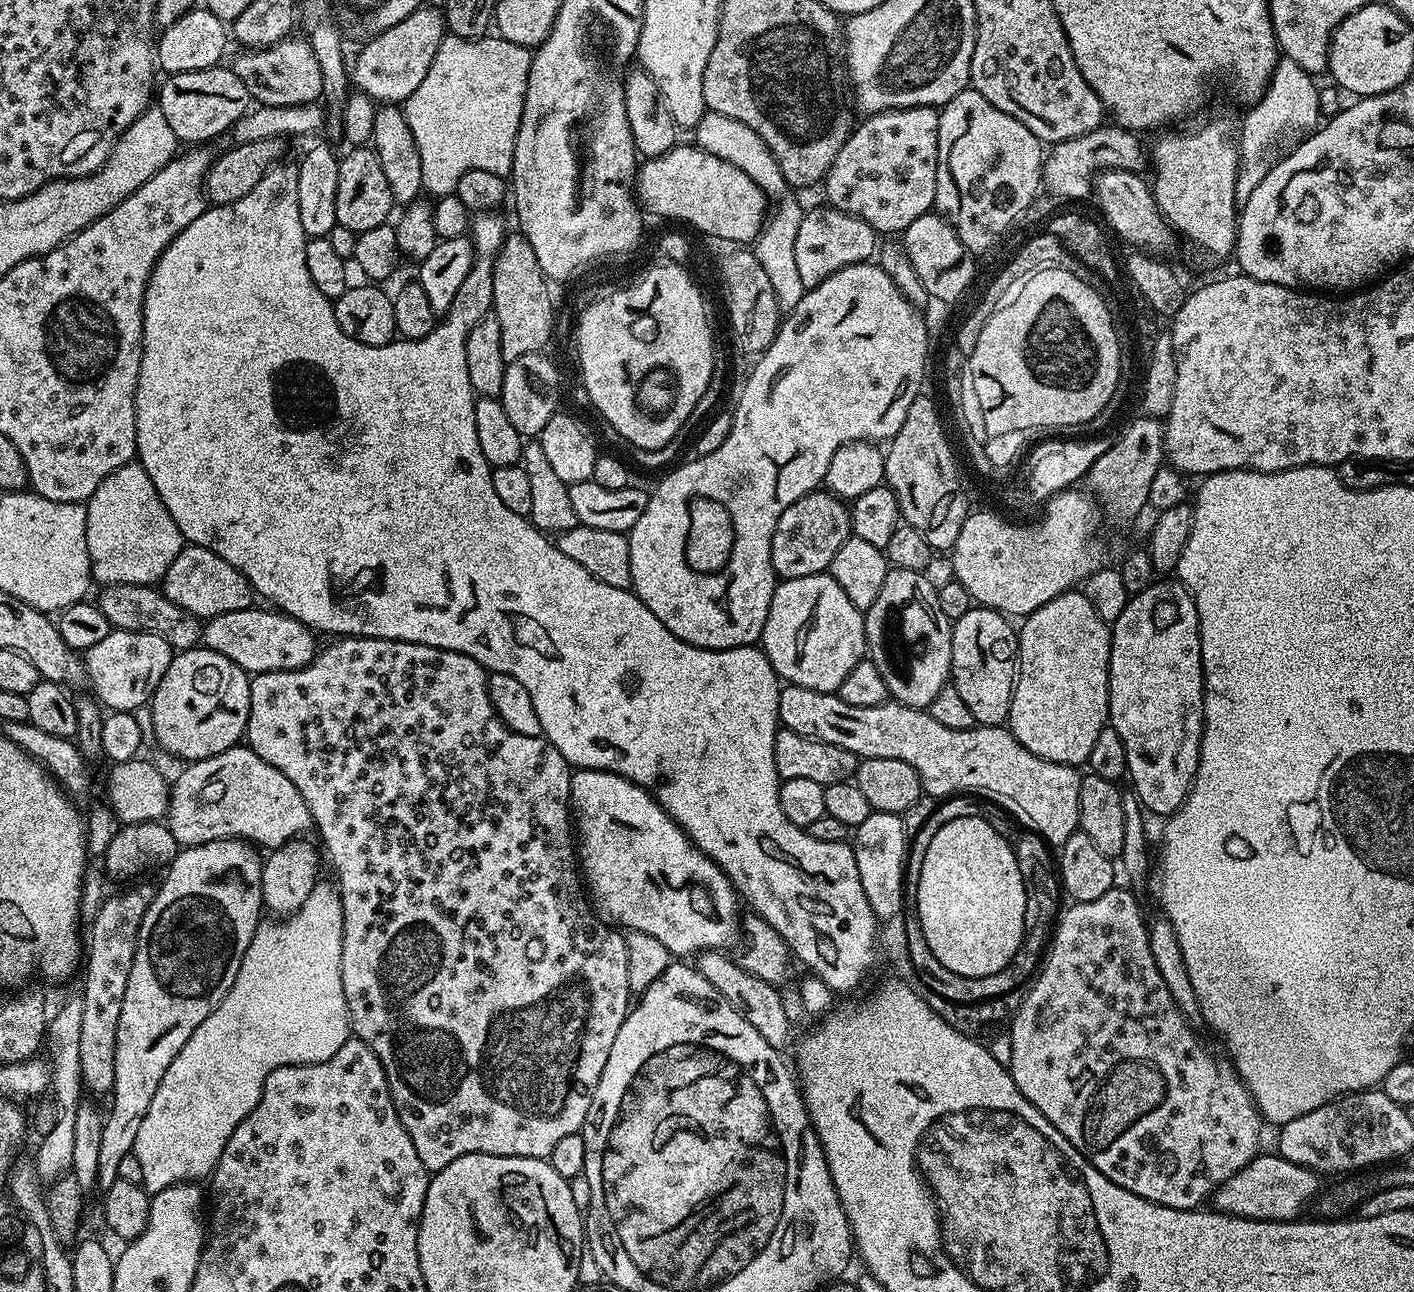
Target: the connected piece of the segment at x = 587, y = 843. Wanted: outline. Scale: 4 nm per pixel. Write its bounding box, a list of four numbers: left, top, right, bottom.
[570,768,742,958]

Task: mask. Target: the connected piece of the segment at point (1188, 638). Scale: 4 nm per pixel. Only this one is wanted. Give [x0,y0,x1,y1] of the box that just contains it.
[1108,578,1204,818]

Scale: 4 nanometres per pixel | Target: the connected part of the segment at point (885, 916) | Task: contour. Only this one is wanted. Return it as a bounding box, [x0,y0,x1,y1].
[854,811,910,921]

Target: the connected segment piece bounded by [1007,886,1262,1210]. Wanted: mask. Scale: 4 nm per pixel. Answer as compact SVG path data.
M1113 886L1102 898L1094 898L1094 902L1072 902L1059 913L1051 934L1046 955L1038 975L1031 981L1032 989L1024 992L1024 1001L1013 1018L1010 1031L1010 1069L1014 1082L1020 1093L1033 1104L1052 1125L1062 1133L1070 1143L1090 1161L1103 1176L1110 1178L1118 1186L1138 1194L1155 1204L1196 1210L1207 1201L1234 1174L1238 1174L1261 1151L1260 1124L1262 1117L1256 1101L1252 1099L1244 1079L1236 1072L1231 1059L1215 1060L1208 1048L1200 1045L1196 1037L1197 1029L1189 1024L1187 1018L1178 1010L1162 974L1154 962L1154 954L1150 954L1148 941L1148 924L1140 913L1140 904L1132 892L1121 886Z

